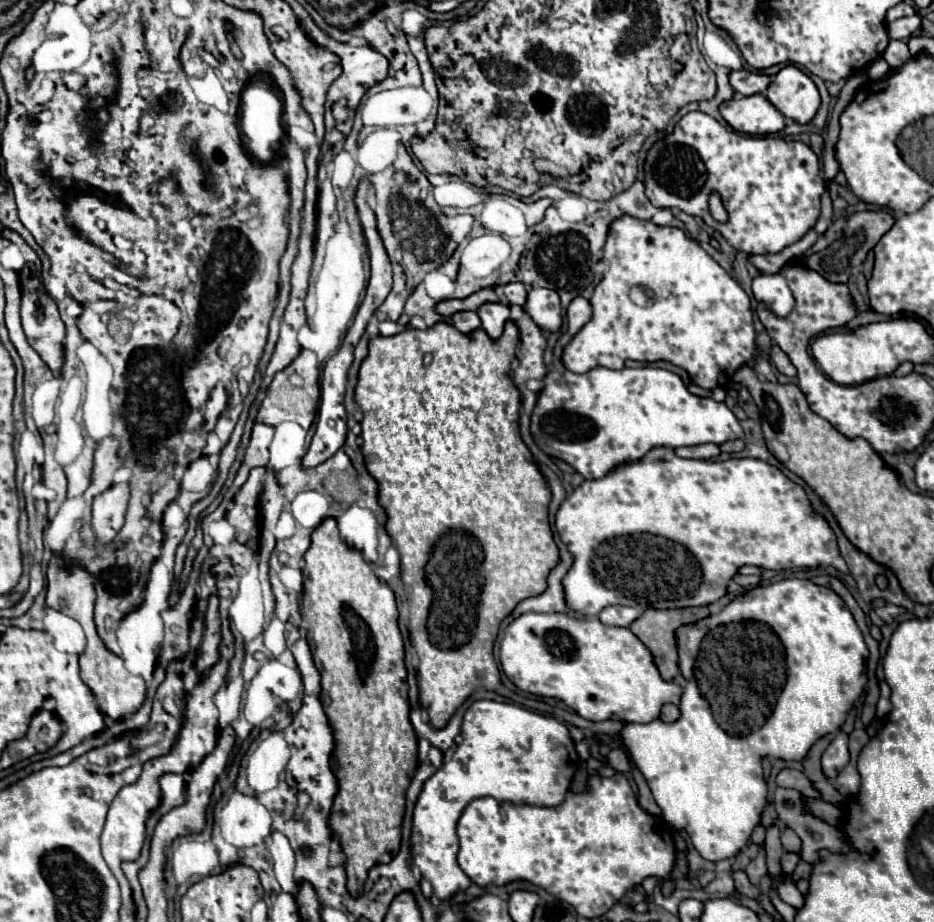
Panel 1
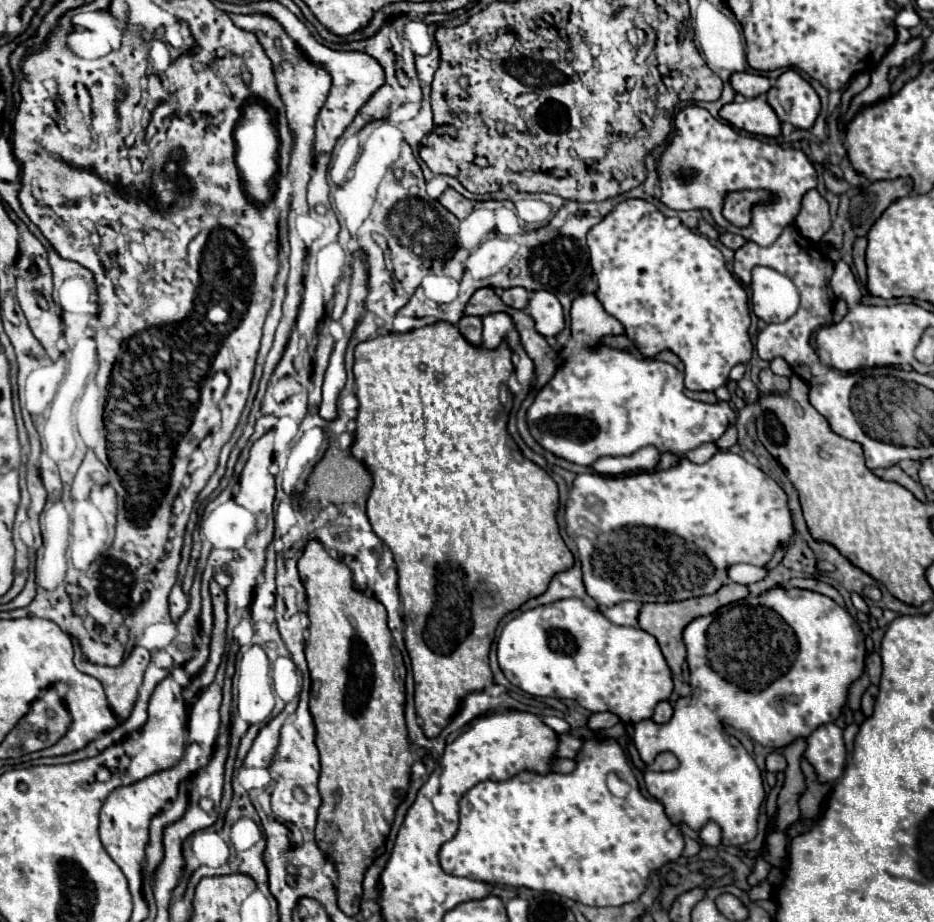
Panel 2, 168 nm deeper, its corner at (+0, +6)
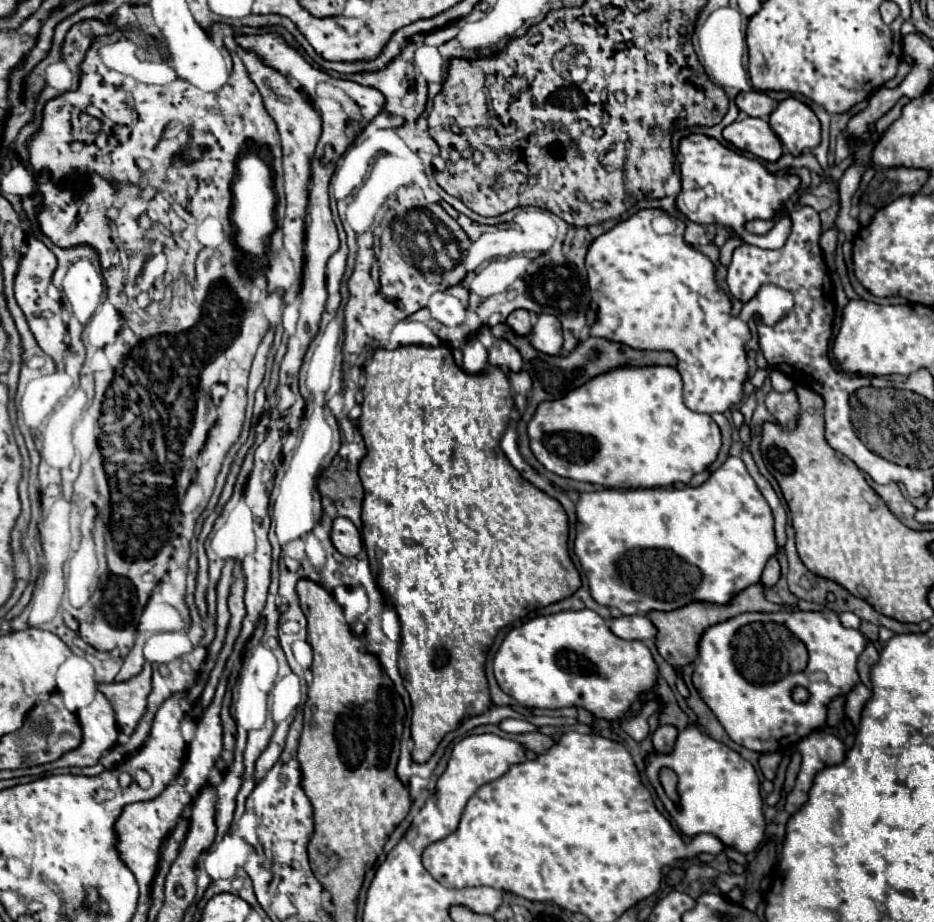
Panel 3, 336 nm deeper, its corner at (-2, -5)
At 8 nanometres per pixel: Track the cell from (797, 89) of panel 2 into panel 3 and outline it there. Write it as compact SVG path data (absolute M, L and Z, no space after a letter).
M787 97L777 105L769 115L769 125L793 155L799 155L803 149L813 149L821 141L821 123L817 115L795 97Z

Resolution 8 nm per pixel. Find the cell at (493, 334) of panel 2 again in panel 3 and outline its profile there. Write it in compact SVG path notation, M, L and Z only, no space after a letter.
M497 339L489 349L489 365L505 367L509 371L521 371L523 361L519 351L507 339Z

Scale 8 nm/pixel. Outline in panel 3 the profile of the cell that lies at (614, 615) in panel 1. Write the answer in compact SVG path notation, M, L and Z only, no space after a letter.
M623 615L613 619L611 631L621 637L621 639L653 639L655 637L655 627L645 615Z

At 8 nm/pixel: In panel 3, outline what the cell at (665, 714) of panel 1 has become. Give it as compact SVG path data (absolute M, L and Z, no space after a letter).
M661 725L657 727L657 731L653 733L653 745L655 745L655 751L659 753L669 753L673 743L677 739L677 729L673 725Z

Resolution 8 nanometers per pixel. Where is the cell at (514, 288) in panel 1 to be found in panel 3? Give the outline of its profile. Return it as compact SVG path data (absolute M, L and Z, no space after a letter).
M515 309L507 321L509 327L513 327L513 331L517 331L517 335L529 335L529 327L531 327L531 315L525 309Z

